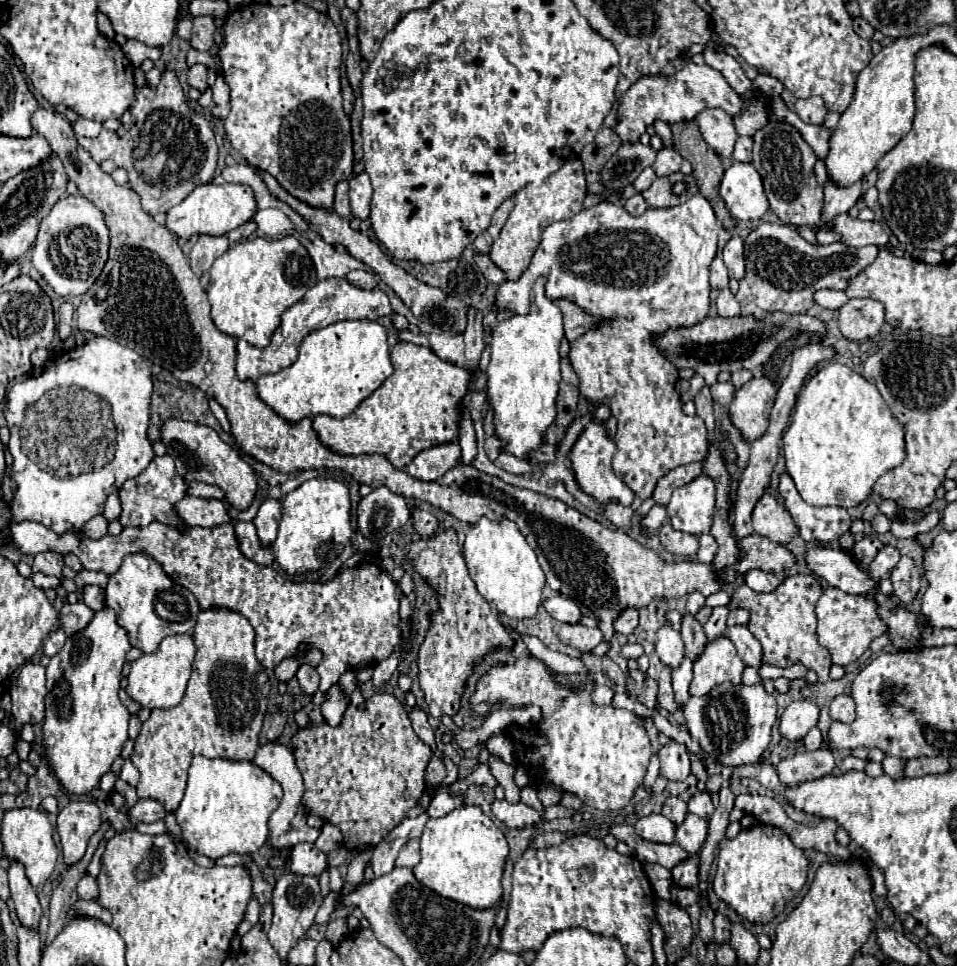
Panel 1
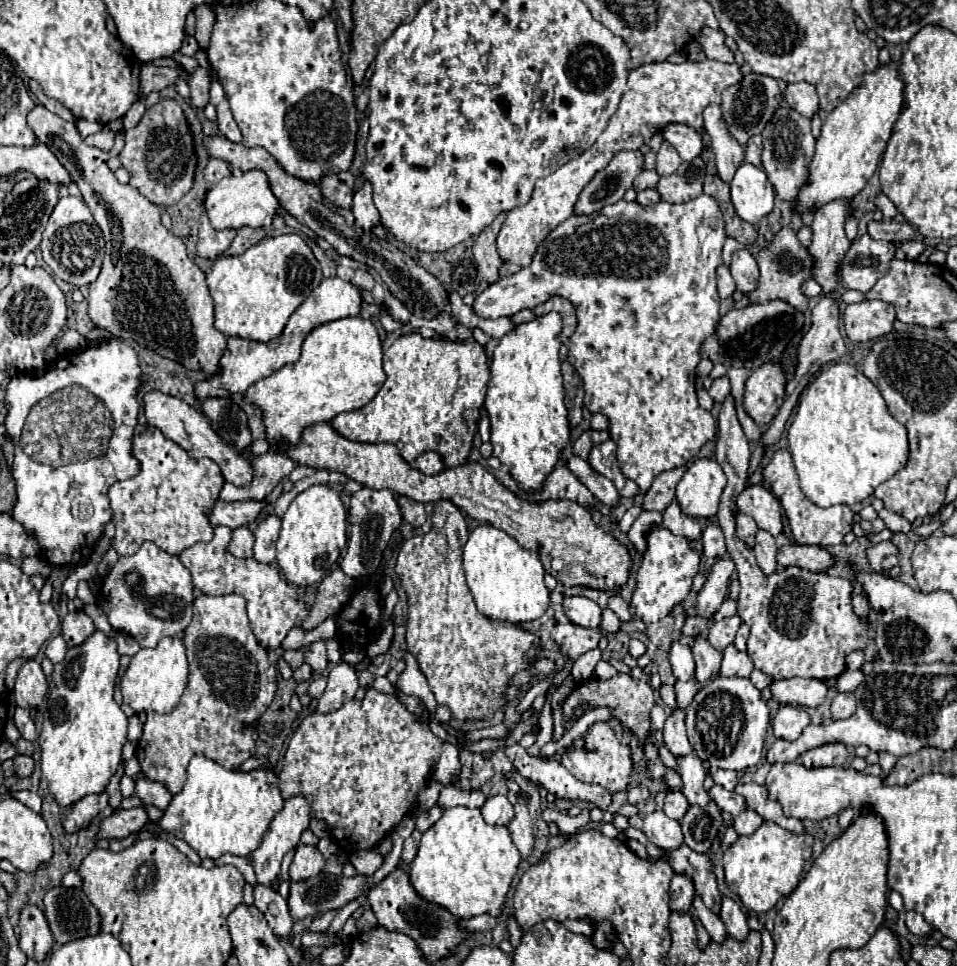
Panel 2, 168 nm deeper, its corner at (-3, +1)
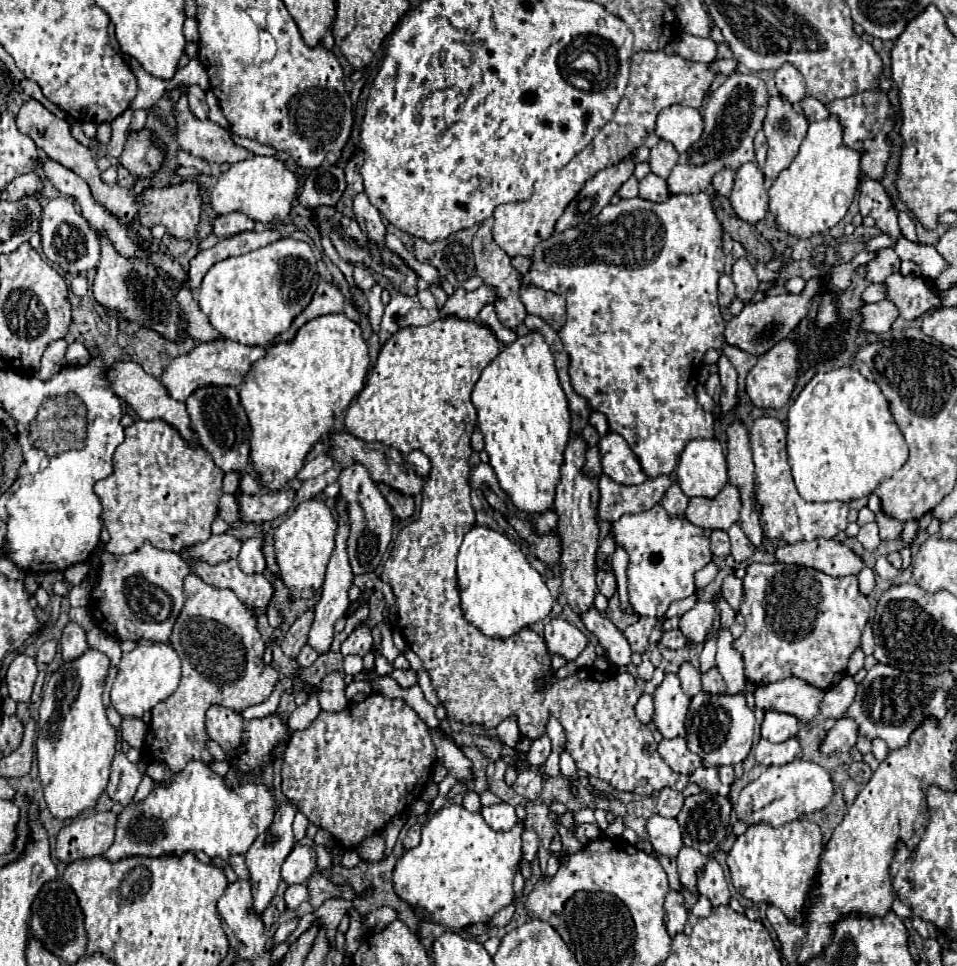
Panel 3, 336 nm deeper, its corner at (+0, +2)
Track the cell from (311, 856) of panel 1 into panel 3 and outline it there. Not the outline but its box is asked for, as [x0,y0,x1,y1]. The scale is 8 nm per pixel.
[281,845,317,885]

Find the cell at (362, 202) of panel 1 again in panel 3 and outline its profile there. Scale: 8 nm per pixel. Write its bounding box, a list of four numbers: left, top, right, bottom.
[353,193,385,247]

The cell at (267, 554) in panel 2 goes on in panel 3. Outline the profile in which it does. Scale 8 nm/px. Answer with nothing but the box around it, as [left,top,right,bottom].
[237,537,265,573]

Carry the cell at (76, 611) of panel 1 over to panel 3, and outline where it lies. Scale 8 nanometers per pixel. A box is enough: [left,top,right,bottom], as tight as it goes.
[61,623,89,661]

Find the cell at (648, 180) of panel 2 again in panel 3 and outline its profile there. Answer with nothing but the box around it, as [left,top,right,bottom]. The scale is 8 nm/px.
[617,177,639,199]

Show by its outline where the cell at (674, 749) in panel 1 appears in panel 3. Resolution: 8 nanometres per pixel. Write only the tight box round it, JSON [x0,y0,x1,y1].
[653,673,689,737]

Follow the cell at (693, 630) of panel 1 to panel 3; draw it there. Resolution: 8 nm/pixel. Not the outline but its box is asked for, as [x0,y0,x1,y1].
[703,667,725,695]

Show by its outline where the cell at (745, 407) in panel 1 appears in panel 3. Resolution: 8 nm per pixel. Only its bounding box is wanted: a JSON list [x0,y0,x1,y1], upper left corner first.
[745,339,799,409]

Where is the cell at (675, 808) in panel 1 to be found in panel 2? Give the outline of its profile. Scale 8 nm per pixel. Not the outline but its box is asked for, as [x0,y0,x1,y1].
[664,790,690,820]

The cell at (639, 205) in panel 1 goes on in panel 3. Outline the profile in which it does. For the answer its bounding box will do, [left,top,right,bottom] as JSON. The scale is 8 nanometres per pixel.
[639,173,671,201]

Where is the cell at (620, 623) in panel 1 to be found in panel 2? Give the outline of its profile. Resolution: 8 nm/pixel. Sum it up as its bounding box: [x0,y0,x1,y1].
[608,594,632,622]

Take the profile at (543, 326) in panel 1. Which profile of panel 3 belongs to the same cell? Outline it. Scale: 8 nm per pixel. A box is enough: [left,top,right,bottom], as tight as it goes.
[471,331,571,515]

